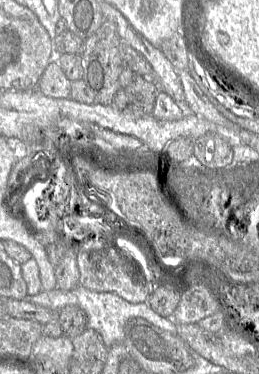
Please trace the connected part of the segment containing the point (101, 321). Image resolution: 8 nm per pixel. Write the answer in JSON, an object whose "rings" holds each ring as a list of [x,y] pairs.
{"rings":[[[78,285],[70,291],[63,291],[59,288],[55,288],[50,291],[41,291],[35,296],[29,296],[27,299],[37,305],[60,311],[65,306],[78,306],[87,316],[87,328],[93,329],[98,332],[105,346],[109,349],[114,344],[120,344],[124,342],[124,327],[130,318],[141,317],[151,324],[159,327],[160,329],[167,331],[173,335],[177,335],[177,326],[172,318],[166,318],[155,311],[149,306],[147,302],[132,304],[115,293],[110,292],[95,292],[91,291],[83,286]]]}

